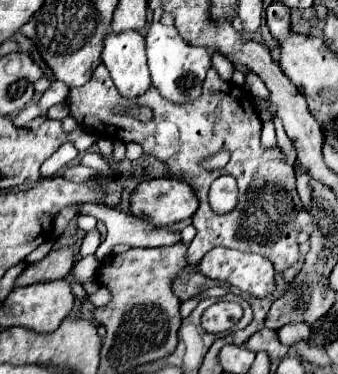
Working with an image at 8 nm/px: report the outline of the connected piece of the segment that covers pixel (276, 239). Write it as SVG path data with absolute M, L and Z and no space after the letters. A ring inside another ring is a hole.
M100 63L86 85L70 89L68 107L70 115L78 121L78 125L92 127L94 131L98 131L98 135L104 135L108 139L118 139L122 143L138 143L144 149L144 153L164 161L172 177L188 181L196 189L200 207L192 215L192 225L196 227L198 233L186 251L188 267L180 272L172 283L172 291L180 301L198 297L202 291L208 289L206 277L197 270L197 265L206 255L206 251L214 247L244 251L248 243L258 243L258 247L264 249L262 255L266 255L266 259L272 261L274 273L280 275L280 279L276 279L276 291L280 293L286 291L282 269L298 261L296 237L302 227L308 227L312 223L312 215L308 215L308 211L302 209L302 203L296 193L294 167L284 163L282 151L278 147L276 149L260 147L262 127L250 93L246 93L242 87L230 81L222 81L216 69L208 69L208 75L202 83L202 95L194 103L172 103L164 99L156 87L150 87L146 93L134 99L126 99L118 93L116 85L108 75L108 69ZM132 103L152 107L154 119L142 123L126 113L112 111L116 105L132 105ZM222 147L226 147L232 153L228 165L218 171L206 171L202 167L202 159L218 153ZM220 175L232 175L238 181L240 189L238 205L228 215L216 215L210 211L208 205L210 183ZM188 283L199 283L201 287L188 287Z

